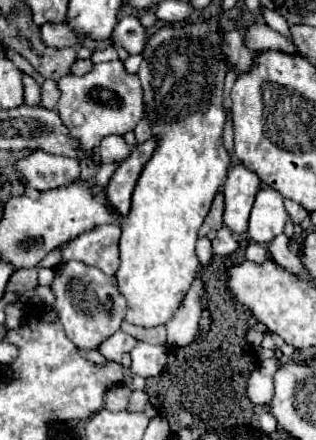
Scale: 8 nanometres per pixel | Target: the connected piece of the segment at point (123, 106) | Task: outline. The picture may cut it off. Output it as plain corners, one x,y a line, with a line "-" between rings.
121,61
97,63
95,69
83,77
65,75
57,81
61,97
57,111
69,135
79,141
81,151
93,151
107,135
125,135
143,119
143,89
137,75
125,71

